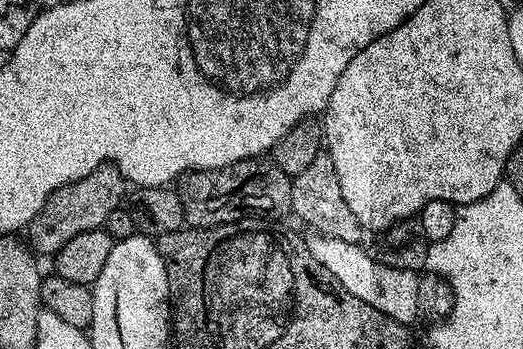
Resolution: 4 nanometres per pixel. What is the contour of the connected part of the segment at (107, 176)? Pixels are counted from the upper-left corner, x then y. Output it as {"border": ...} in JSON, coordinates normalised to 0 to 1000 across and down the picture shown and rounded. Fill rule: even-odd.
{"border":[[[216,470],[191,473],[168,504],[115,539],[90,573],[84,596],[69,607],[69,619],[57,636],[54,650],[57,713],[73,734],[82,734],[80,728],[101,734],[115,711],[122,711],[122,699],[130,699],[130,688],[138,688],[138,676],[153,676],[153,665],[197,656],[214,605],[235,587],[243,564],[241,542],[245,542],[241,513]]]}

